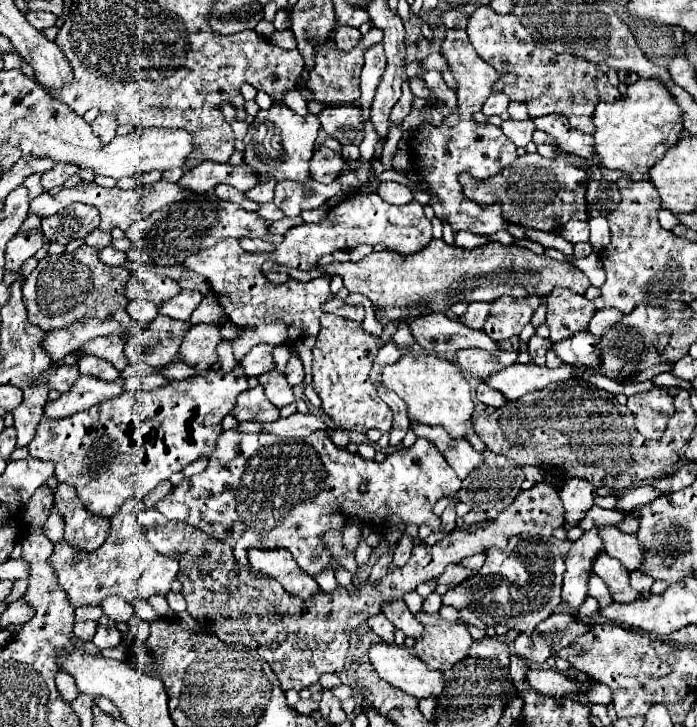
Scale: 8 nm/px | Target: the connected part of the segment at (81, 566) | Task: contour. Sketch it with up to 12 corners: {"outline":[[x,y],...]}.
{"outline":[[142,502],[110,518],[94,552],[54,542],[74,608],[166,596],[178,562],[144,540]]}

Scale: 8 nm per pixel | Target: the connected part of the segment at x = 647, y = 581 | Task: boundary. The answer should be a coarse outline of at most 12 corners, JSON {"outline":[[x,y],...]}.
{"outline":[[640,572],[630,574],[630,586],[648,594],[654,580]]}

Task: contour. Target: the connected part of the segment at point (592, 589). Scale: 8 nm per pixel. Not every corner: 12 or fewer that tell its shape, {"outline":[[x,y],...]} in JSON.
{"outline":[[596,574],[588,576],[588,594],[600,606],[612,602],[612,596]]}

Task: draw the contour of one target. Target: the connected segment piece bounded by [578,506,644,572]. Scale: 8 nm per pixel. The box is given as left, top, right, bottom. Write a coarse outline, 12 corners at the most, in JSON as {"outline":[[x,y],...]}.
{"outline":[[592,506],[578,522],[598,530],[608,556],[632,572],[642,548],[634,534],[620,530],[624,512]]}

